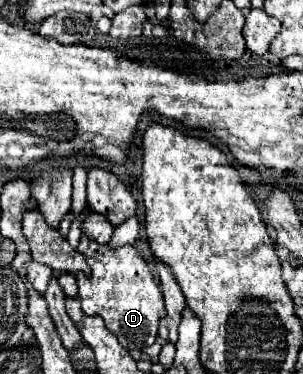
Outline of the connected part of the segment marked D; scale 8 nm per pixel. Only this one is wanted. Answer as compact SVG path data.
M81 236L77 250L85 256L91 268L89 278L77 276L81 310L87 316L101 316L105 326L119 338L123 348L143 350L151 346L157 340L157 328L159 320L165 318L165 308L161 288L155 282L147 262L131 244L113 250L107 244L91 244L87 236Z

